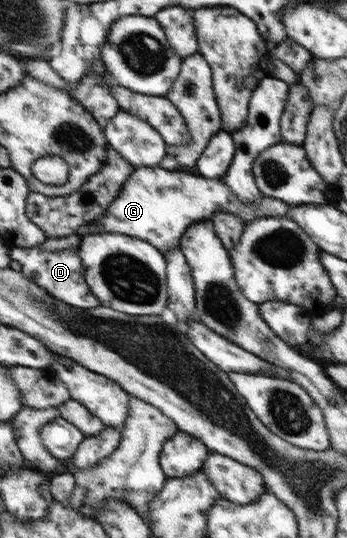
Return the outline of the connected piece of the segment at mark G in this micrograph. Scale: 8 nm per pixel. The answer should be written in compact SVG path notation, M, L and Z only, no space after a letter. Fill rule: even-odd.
M158 166L134 167L127 181L121 186L119 194L109 204L104 216L89 222L90 228L86 228L84 236L95 233L131 235L151 243L151 246L166 254L168 250L178 248L183 234L192 225L202 220L211 221L214 214L220 210L234 214L244 224L254 218L285 217L290 208L290 205L279 199L263 195L253 202L244 203L229 187L219 182L219 179L205 179L193 173L169 171Z

